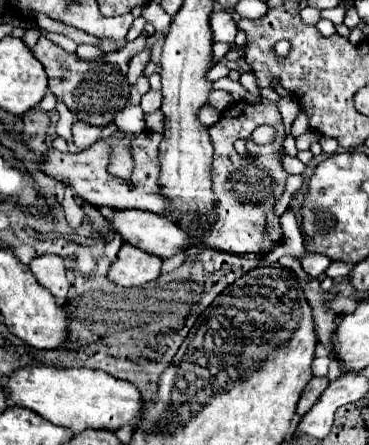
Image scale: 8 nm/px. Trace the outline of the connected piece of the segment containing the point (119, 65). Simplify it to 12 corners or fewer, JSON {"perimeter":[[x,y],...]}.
{"perimeter":[[146,34],[96,63],[40,35],[32,53],[80,121],[108,125],[128,105],[128,61]]}

